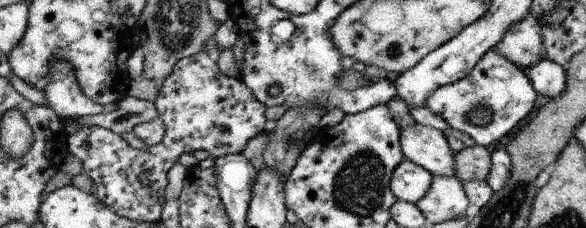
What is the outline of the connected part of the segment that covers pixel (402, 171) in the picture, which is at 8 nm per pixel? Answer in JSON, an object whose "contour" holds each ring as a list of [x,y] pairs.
{"contour":[[[405,159],[394,171],[391,190],[397,200],[418,203],[434,183],[434,175],[423,166]]]}

